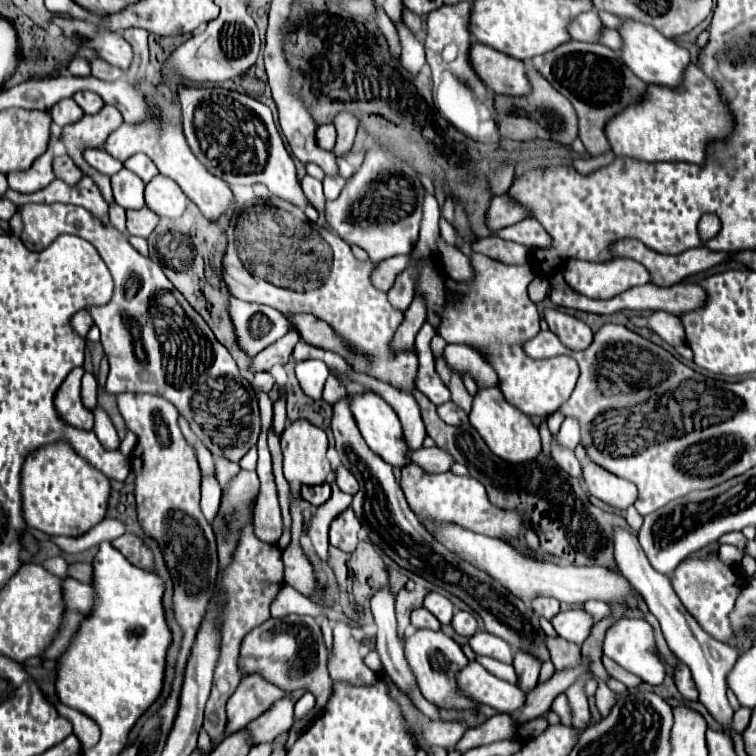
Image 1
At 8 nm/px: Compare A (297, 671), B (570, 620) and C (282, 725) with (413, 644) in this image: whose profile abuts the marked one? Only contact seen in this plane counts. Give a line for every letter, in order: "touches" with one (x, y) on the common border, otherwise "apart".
A: apart
B: apart
C: apart

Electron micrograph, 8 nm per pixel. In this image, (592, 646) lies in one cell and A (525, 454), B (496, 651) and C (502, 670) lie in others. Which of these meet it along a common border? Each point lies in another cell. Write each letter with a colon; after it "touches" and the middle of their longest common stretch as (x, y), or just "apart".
A: apart
B: apart
C: apart

